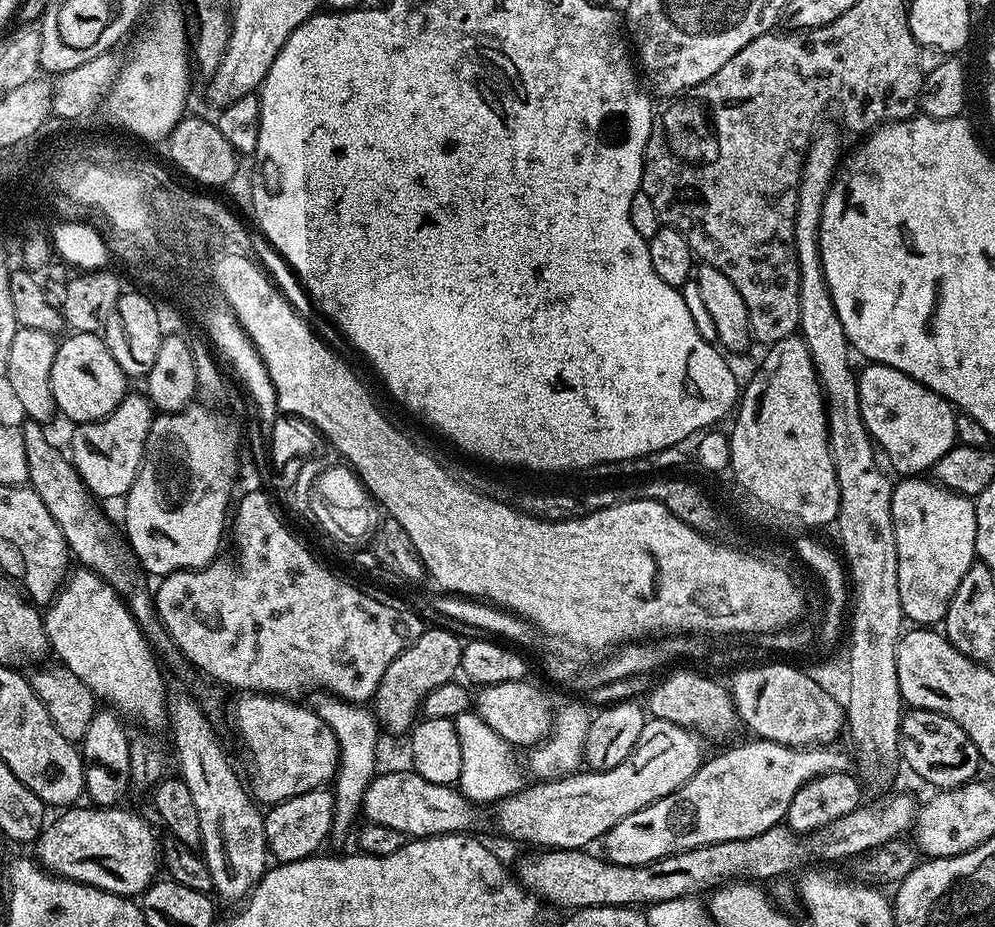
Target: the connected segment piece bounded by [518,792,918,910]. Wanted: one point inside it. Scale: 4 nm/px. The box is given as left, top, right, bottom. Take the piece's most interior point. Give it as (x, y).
(573, 879)

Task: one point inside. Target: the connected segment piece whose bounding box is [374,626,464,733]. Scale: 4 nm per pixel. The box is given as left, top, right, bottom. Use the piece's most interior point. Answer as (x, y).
(433, 659)

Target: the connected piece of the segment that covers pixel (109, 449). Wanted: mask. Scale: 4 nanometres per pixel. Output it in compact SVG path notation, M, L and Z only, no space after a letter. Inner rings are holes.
M132 390L108 416L73 427L70 459L97 501L119 501L127 496L130 486L136 481L153 419L154 409L147 395L143 391Z

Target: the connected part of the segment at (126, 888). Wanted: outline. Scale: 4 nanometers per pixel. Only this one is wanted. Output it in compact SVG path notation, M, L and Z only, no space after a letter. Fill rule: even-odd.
M72 806L56 821L45 823L44 831L36 837L34 847L35 859L45 872L54 876L63 876L66 880L76 880L80 884L89 884L107 892L129 898L139 897L148 885L157 879L156 867L162 864L162 844L156 841L156 832L136 812L131 812L125 806L102 808L99 806Z

